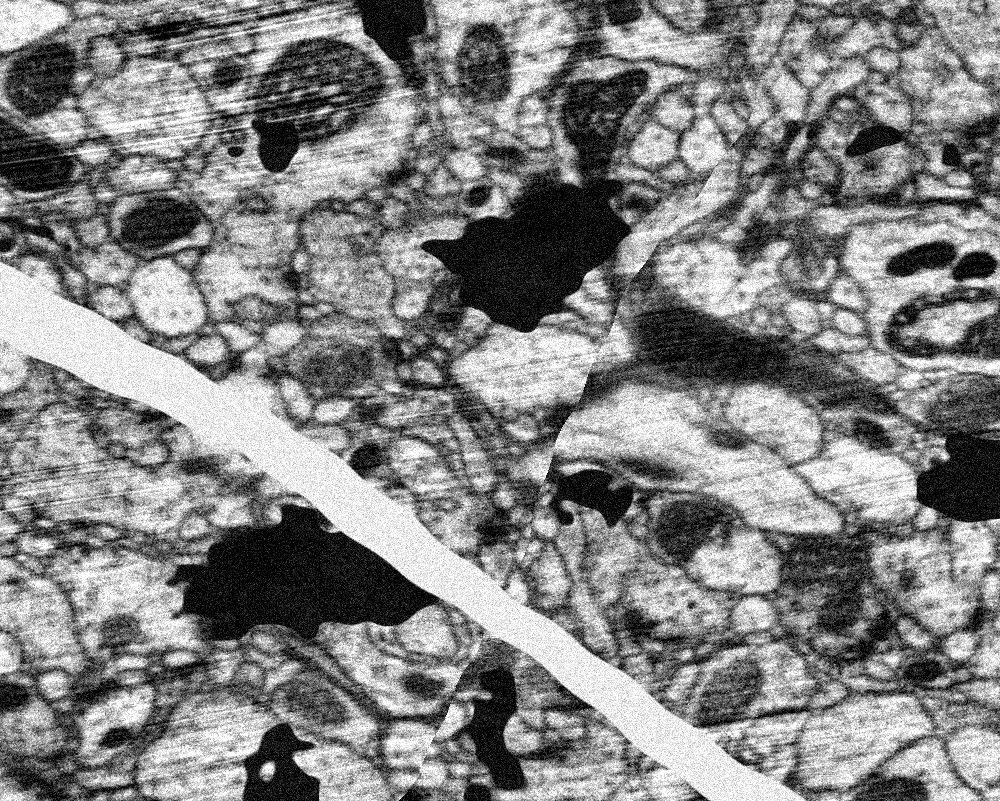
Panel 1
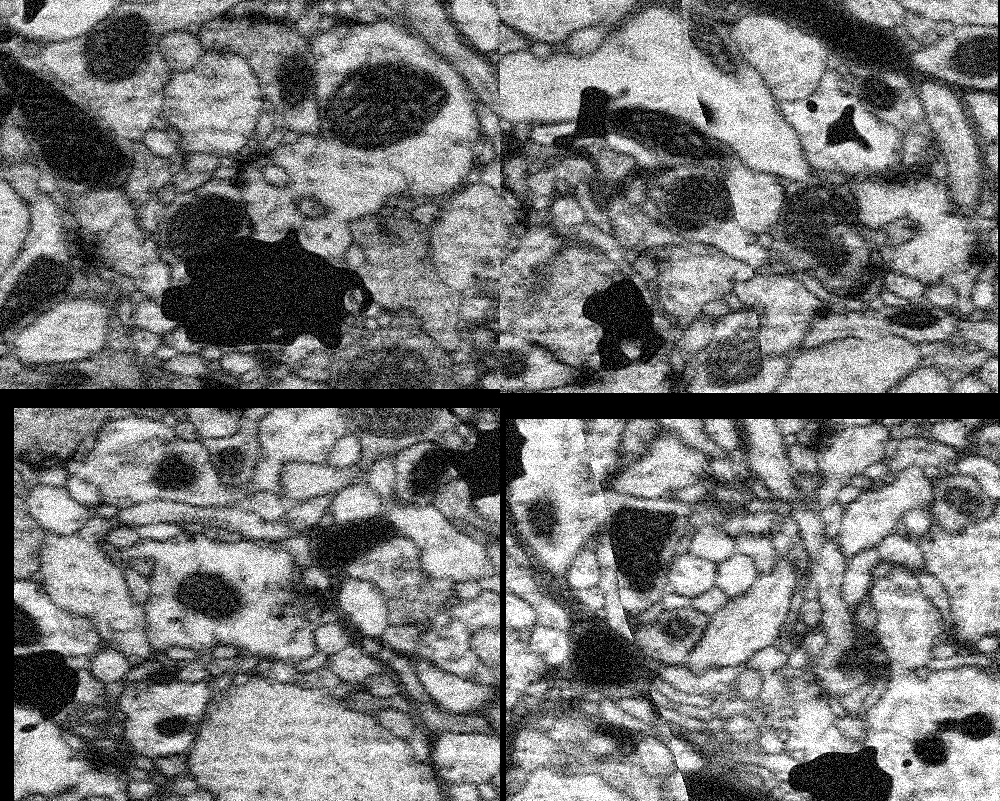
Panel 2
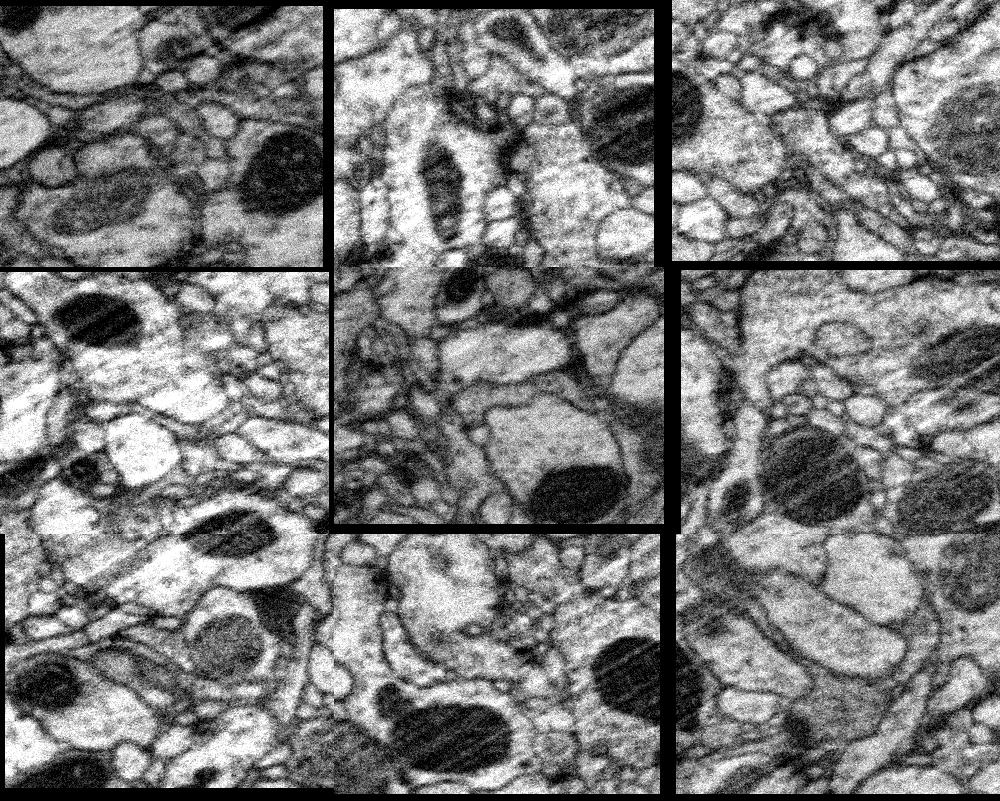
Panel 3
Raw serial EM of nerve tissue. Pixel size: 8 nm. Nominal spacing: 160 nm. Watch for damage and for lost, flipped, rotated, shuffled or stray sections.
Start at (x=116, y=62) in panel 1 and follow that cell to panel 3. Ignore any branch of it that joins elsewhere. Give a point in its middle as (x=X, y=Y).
(x=53, y=167)

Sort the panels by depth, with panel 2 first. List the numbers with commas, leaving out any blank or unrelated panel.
2, 1, 3

